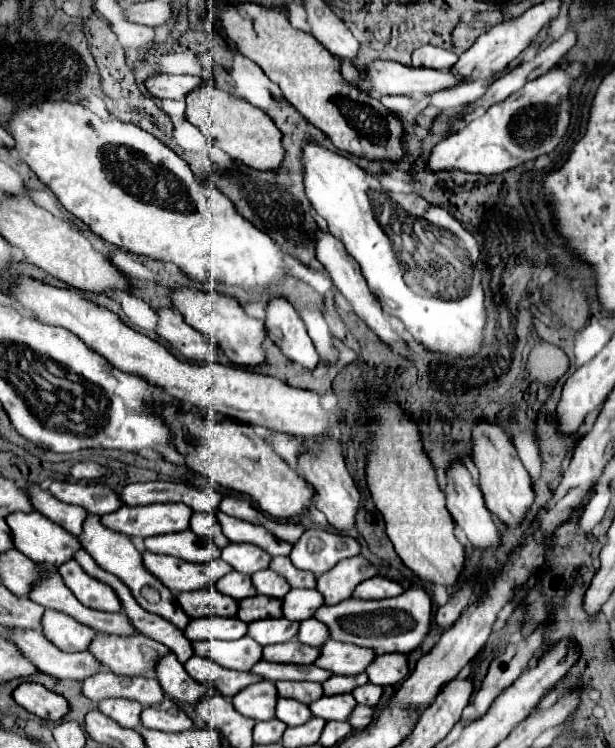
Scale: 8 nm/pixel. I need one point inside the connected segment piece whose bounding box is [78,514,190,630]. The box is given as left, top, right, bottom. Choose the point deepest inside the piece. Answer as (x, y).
(115, 553)

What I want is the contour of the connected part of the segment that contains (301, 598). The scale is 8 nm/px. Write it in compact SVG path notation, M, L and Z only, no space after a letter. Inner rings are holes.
M290 590L282 598L282 616L294 622L302 622L312 618L320 604L324 604L324 598L318 594L318 590Z

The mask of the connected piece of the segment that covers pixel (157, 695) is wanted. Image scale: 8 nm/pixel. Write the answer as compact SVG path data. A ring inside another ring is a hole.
M108 668L96 672L94 676L88 676L82 682L82 694L92 702L104 698L130 698L130 700L138 700L144 708L164 700L162 686L158 684L156 678L118 676Z

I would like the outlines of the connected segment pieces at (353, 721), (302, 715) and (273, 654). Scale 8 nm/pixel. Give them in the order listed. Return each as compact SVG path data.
M356 706L354 712L348 716L348 722L354 730L360 730L360 728L366 728L370 722L372 722L372 708L366 708L366 706Z
M278 698L276 704L276 718L282 720L288 726L300 726L304 724L308 718L312 716L310 708L306 704L298 704L296 700L286 700L286 698Z
M298 640L282 642L282 644L272 644L262 650L262 658L270 662L280 662L280 664L312 664L320 654L320 648L306 646Z

